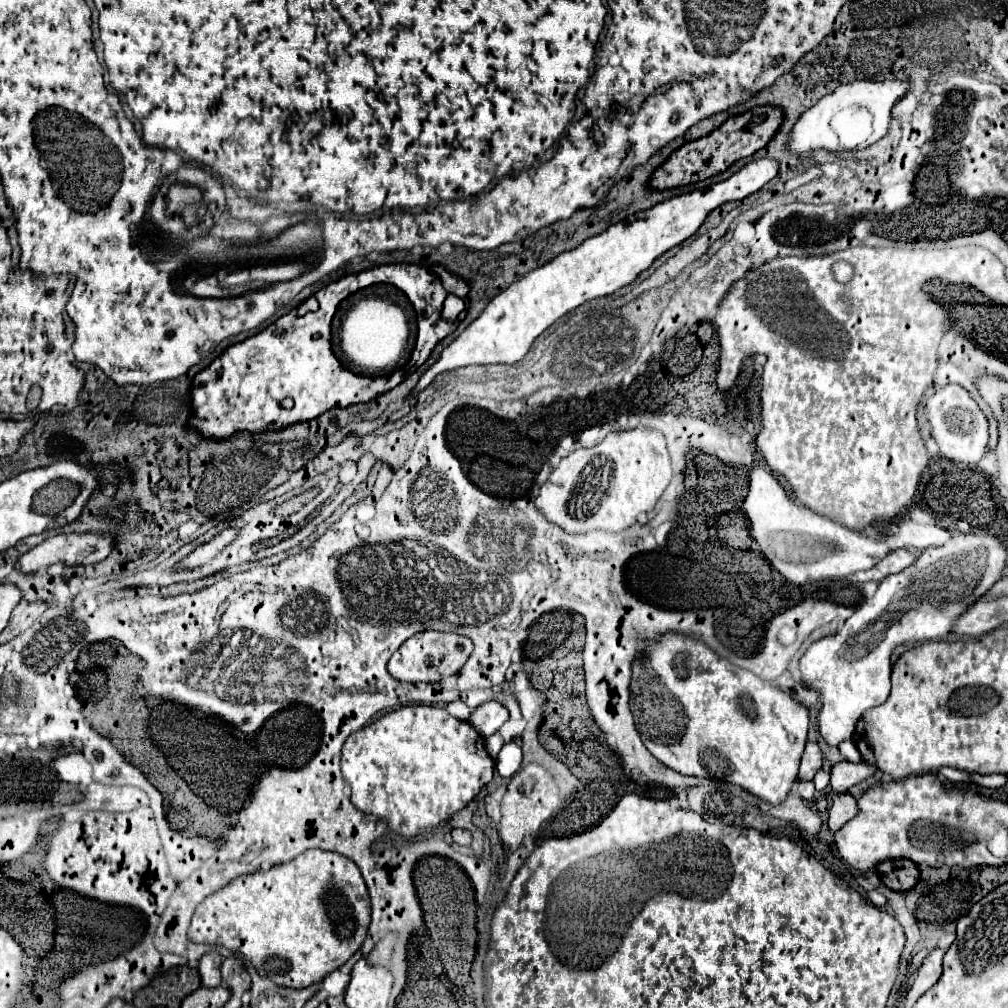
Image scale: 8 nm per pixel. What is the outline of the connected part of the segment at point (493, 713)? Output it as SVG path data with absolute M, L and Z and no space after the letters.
M489 700L485 704L479 704L471 716L469 716L469 724L481 734L481 736L491 736L493 732L497 732L501 728L501 724L509 718L509 710L497 702L497 700Z

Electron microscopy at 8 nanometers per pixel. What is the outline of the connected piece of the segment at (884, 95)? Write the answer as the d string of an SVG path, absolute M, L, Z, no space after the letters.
M853 80L841 84L835 92L823 96L813 108L809 108L791 130L789 148L795 154L811 150L859 150L875 144L883 138L891 124L891 108L905 96L909 88L907 80Z

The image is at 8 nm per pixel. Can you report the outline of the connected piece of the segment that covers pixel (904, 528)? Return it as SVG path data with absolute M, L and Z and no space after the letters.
M757 468L751 472L749 494L743 502L743 510L751 522L751 534L767 560L793 584L805 584L825 578L845 578L859 570L873 568L881 558L899 548L919 548L941 546L949 540L949 532L933 524L917 524L911 518L901 518L897 522L899 532L887 532L885 540L869 538L863 532L849 530L825 516L819 516L793 500L787 498L785 490L771 476L771 472Z

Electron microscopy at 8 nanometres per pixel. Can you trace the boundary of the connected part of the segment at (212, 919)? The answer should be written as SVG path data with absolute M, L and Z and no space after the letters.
M305 850L287 864L279 864L267 872L243 874L219 892L207 896L193 914L189 938L193 942L219 944L231 954L241 954L245 962L257 968L259 976L267 976L279 986L307 988L341 968L361 948L369 920L369 894L359 868L335 852Z

